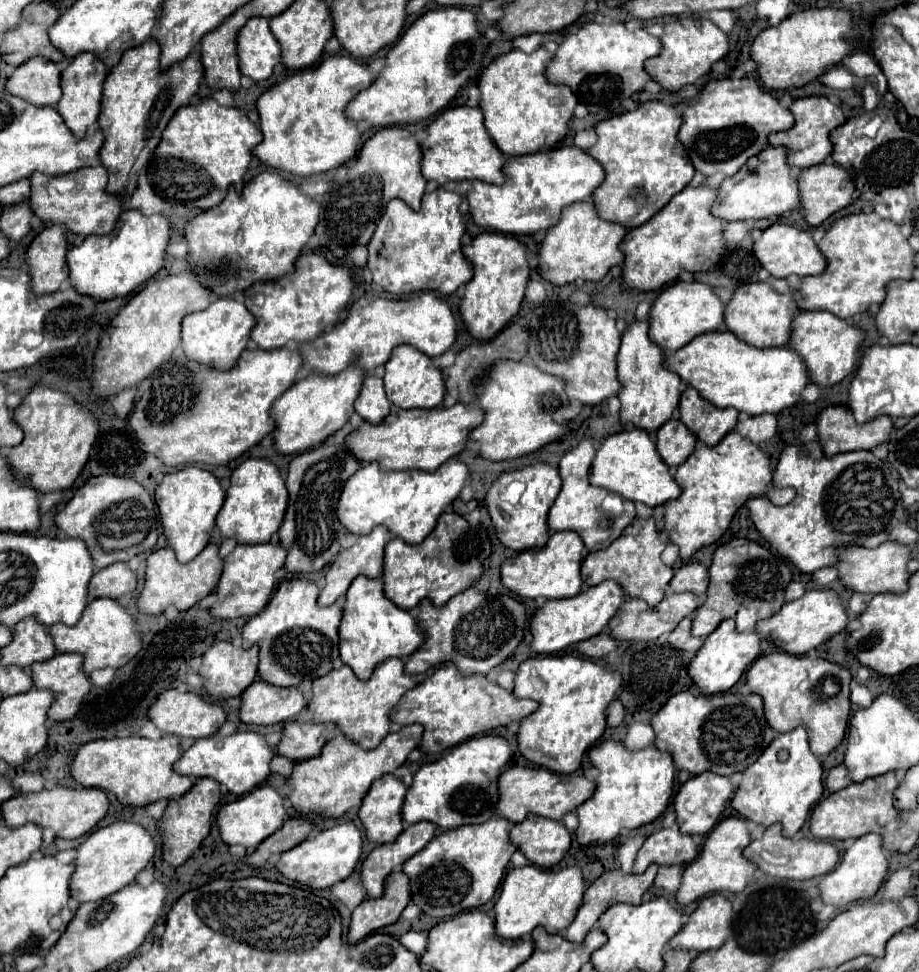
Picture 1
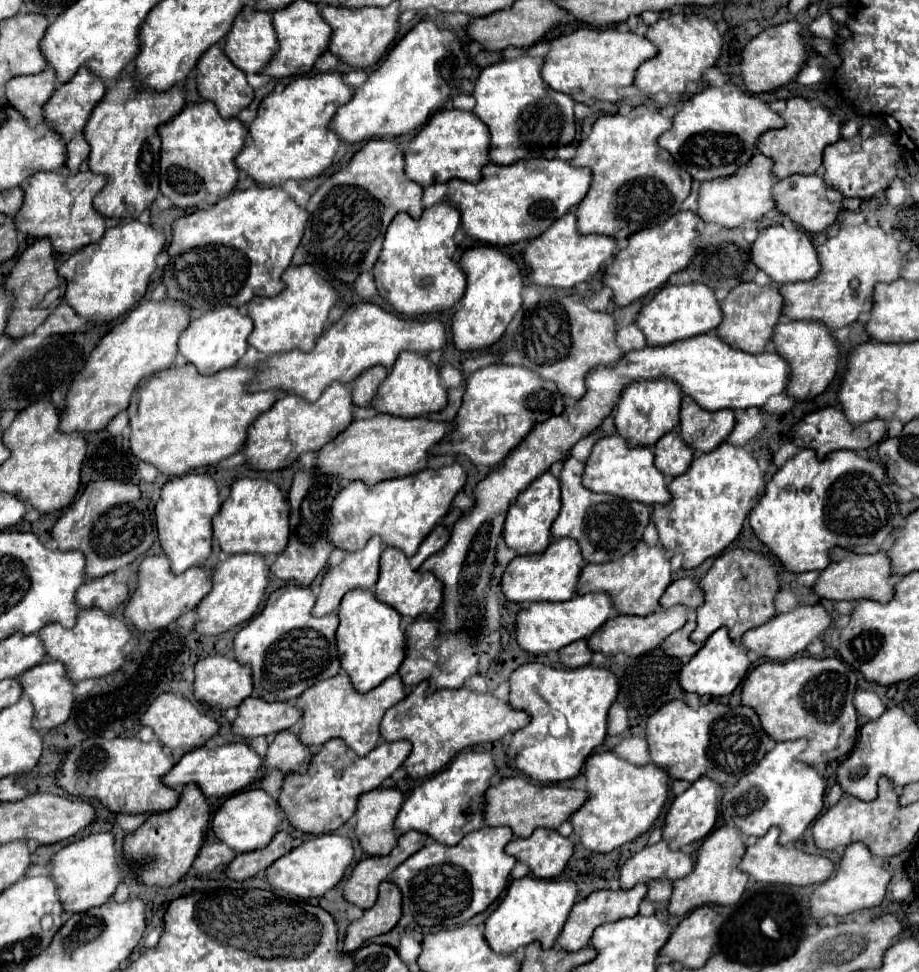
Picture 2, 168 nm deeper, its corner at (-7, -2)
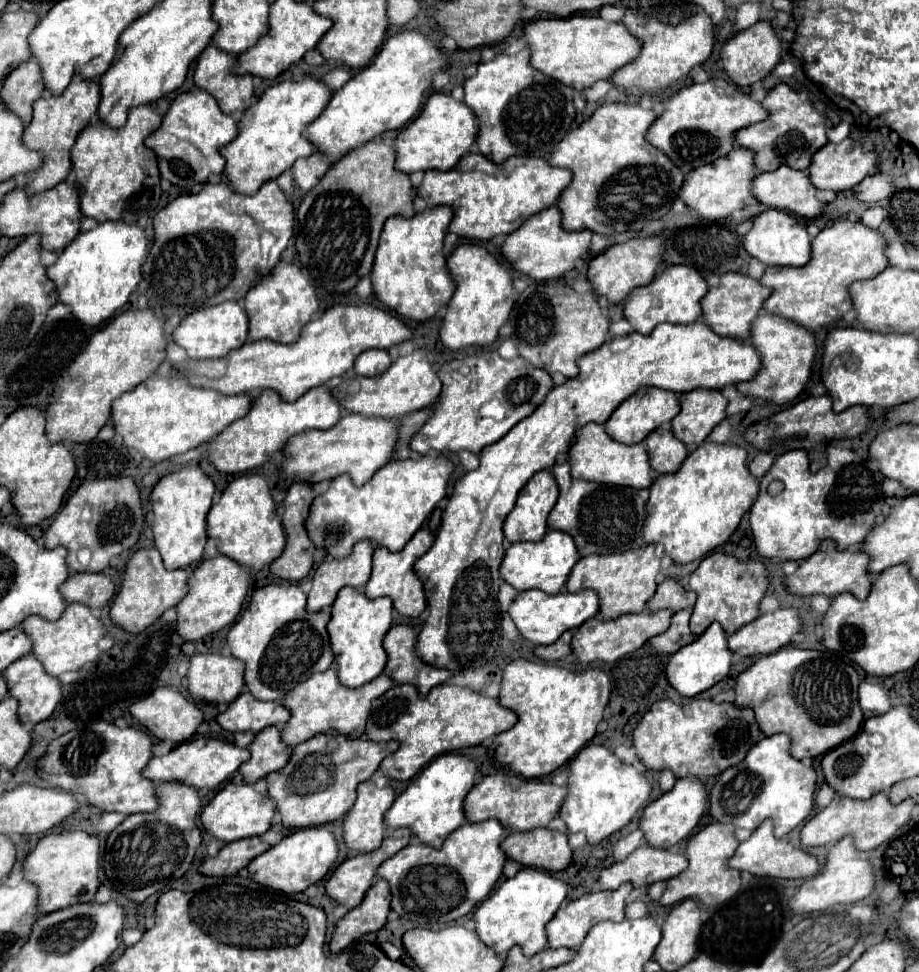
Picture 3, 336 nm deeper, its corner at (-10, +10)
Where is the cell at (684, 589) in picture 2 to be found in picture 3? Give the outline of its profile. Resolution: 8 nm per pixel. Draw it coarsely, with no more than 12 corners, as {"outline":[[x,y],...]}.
{"outline":[[667,578],[657,586],[647,610],[691,608],[695,592],[685,592],[677,580]]}

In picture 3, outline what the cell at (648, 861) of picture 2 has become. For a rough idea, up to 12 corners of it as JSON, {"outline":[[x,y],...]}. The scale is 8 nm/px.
{"outline":[[641,846],[603,868],[601,890],[643,888],[675,878],[681,852]]}

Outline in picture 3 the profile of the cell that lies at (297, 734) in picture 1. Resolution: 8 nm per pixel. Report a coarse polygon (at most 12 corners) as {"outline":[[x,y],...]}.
{"outline":[[277,726],[257,732],[239,774],[247,784],[281,770],[291,756]]}

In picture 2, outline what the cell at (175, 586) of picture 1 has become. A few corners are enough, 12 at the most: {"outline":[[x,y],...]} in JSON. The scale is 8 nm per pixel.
{"outline":[[146,556],[124,616],[156,630],[194,610],[212,574]]}

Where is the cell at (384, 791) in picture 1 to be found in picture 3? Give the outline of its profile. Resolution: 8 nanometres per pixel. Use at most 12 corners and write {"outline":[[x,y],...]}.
{"outline":[[357,786],[343,820],[349,850],[381,846],[383,816],[395,794],[389,786]]}

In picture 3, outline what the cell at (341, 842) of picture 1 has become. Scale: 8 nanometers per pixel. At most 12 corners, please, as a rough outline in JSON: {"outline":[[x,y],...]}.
{"outline":[[291,832],[247,864],[251,880],[285,894],[323,880],[335,836]]}

